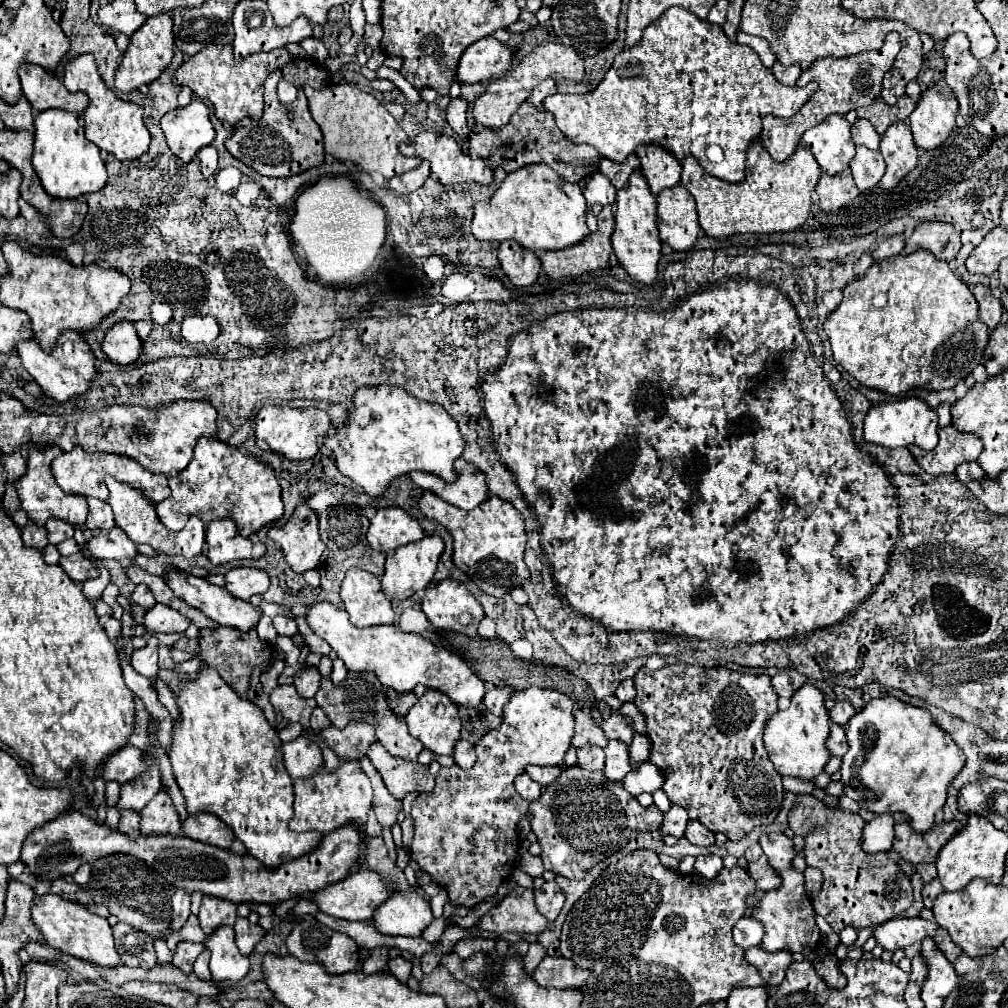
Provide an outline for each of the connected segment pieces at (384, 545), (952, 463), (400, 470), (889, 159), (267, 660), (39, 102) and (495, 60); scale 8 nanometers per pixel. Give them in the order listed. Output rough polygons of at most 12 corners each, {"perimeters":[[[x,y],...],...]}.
{"perimeters":[[[400,507],[378,509],[368,529],[374,551],[420,541],[420,523]],[[952,425],[940,429],[934,451],[910,445],[918,465],[930,475],[954,473],[976,461],[982,441]],[[358,391],[326,435],[338,471],[378,499],[410,471],[456,481],[466,441],[442,405]],[[906,123],[882,135],[880,153],[886,173],[892,191],[918,163],[918,149]],[[202,629],[200,659],[240,697],[274,649],[256,629]],[[22,65],[24,97],[34,113],[82,115],[90,103],[38,65]],[[494,37],[462,53],[456,79],[480,83],[502,77],[514,53]]]}

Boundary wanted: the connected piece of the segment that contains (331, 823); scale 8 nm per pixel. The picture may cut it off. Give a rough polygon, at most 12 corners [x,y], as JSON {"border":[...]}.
{"border":[[358,761],[294,783],[292,831],[364,835],[370,779]]}

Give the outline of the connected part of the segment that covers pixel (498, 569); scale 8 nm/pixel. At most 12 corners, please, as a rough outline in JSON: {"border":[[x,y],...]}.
{"border":[[426,491],[420,511],[454,537],[454,565],[488,595],[530,579],[512,503],[462,511]]}

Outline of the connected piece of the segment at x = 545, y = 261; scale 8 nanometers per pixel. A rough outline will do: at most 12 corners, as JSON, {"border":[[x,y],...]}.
{"border":[[612,207],[598,215],[598,231],[578,247],[540,257],[554,279],[608,267]]}

